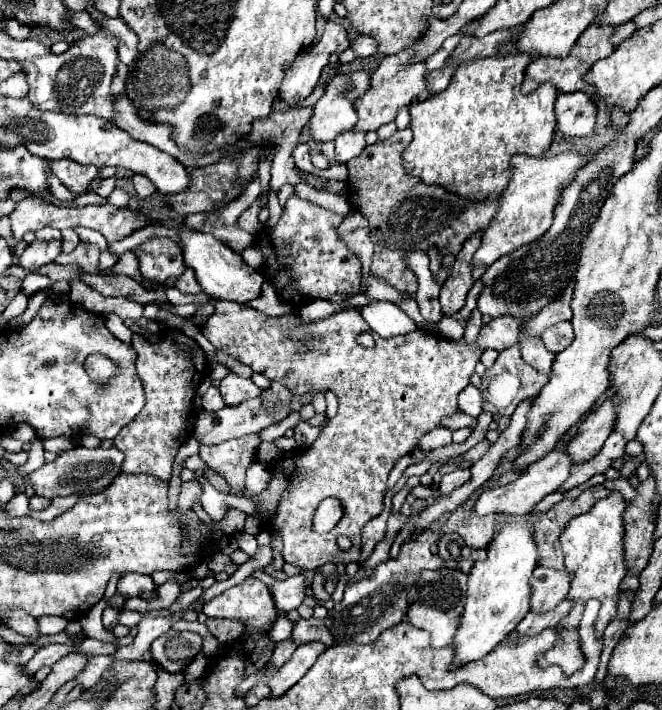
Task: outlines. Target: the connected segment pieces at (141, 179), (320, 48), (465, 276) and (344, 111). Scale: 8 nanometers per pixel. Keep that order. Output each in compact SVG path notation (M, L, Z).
M136 174L136 176L134 176L134 188L136 188L136 194L138 194L140 200L148 198L148 196L156 190L156 188L152 186L152 182L150 182L146 176L142 176L142 174Z
M328 18L320 40L306 46L306 50L332 54L332 52L344 52L348 46L350 46L350 40L346 36L346 30L344 30L342 22L338 22L338 18Z
M482 232L472 234L464 242L462 250L456 256L452 274L448 276L448 280L444 282L442 292L440 292L440 304L442 304L444 316L456 314L464 306L466 294L474 284L474 280L472 280L472 256L480 248L480 240L482 240Z
M340 72L326 86L324 96L314 106L310 118L310 134L314 140L326 142L334 140L336 134L344 130L352 130L358 122L358 114L354 108L354 100L350 100L350 92L354 86L350 82L350 72Z

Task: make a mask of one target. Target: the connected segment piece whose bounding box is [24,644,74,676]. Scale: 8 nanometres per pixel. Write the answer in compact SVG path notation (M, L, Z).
M48 644L48 646L42 646L34 658L24 666L24 672L34 676L42 666L52 666L54 662L58 662L62 656L70 654L74 646L64 646L64 644Z

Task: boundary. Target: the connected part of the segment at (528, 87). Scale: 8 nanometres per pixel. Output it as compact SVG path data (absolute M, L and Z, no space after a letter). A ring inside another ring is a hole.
M590 24L582 34L580 38L576 40L576 44L572 46L570 54L566 58L550 58L550 56L540 56L540 58L534 58L530 62L530 66L526 68L526 78L524 78L524 84L522 84L522 92L528 94L532 90L536 90L540 84L544 82L552 82L558 92L584 92L588 94L590 98L596 98L596 88L594 86L588 86L588 82L584 80L584 76L590 72L592 64L598 62L600 58L606 58L616 46L610 42L614 34L614 26L598 26L598 24Z

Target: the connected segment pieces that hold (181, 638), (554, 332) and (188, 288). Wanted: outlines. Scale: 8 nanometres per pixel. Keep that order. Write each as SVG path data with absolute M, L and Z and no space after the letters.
M170 630L164 636L156 638L150 650L160 668L166 672L180 672L202 650L202 636L194 632Z
M558 322L550 328L546 328L540 338L550 352L560 352L572 342L572 336L574 336L572 324L570 322Z
M186 270L186 272L174 282L174 288L178 288L182 294L198 294L198 292L200 292L200 284L196 282L192 270Z

